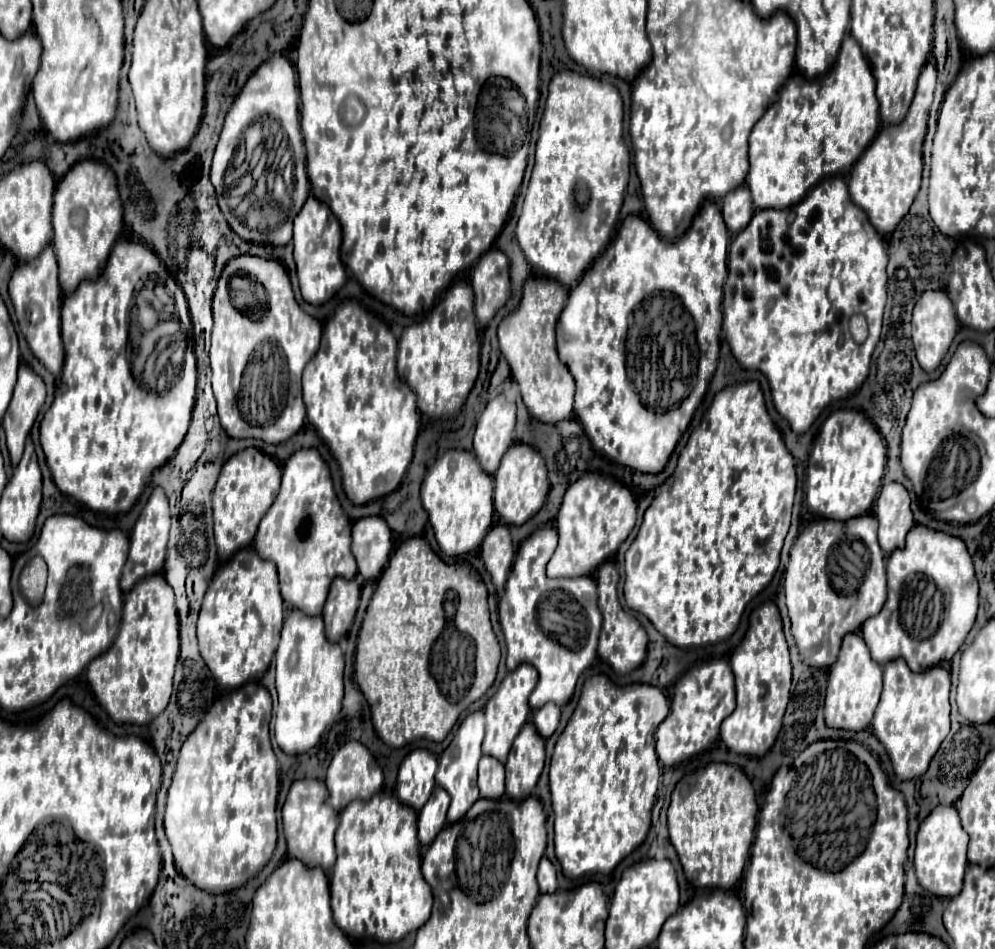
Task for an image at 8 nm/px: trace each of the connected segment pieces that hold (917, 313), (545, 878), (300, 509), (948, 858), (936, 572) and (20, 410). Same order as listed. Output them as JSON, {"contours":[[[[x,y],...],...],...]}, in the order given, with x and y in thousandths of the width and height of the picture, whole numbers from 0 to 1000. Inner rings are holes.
{"contours":[[[[931,308],[923,314],[917,333],[917,360],[919,360],[921,377],[931,392],[939,392],[947,384],[961,354],[961,348],[963,348],[963,335],[959,331],[959,322],[951,312],[951,308]]],[[[545,904],[545,908],[543,908],[541,934],[543,934],[543,942],[559,940],[559,917],[551,904]]],[[[318,472],[295,476],[283,493],[283,514],[261,550],[255,577],[263,590],[275,590],[281,607],[281,624],[291,641],[320,649],[326,641],[336,609],[354,611],[358,592],[352,582],[354,550],[344,540],[334,514],[330,491]]],[[[941,849],[933,862],[925,868],[923,885],[921,885],[921,902],[919,902],[919,917],[923,932],[943,944],[943,946],[959,946],[963,938],[967,938],[969,917],[973,913],[971,906],[971,891],[973,879],[967,875],[963,856],[959,849]]],[[[919,554],[919,558],[915,558],[915,567],[911,567],[911,580],[894,584],[890,590],[890,605],[892,632],[882,649],[876,649],[866,658],[866,670],[876,687],[876,695],[888,702],[894,695],[907,693],[917,708],[929,708],[933,704],[955,698],[977,664],[983,645],[983,611],[971,573],[961,565],[941,561],[931,554]],[[915,605],[931,607],[943,613],[943,622],[951,622],[951,647],[947,647],[947,664],[943,664],[943,668],[931,677],[919,677],[919,672],[915,672],[903,658],[903,630]]],[[[22,384],[18,390],[18,405],[14,411],[14,419],[2,443],[12,493],[16,493],[22,483],[26,459],[44,426],[44,419],[46,419],[46,407],[42,398],[34,394],[32,388]]]]}

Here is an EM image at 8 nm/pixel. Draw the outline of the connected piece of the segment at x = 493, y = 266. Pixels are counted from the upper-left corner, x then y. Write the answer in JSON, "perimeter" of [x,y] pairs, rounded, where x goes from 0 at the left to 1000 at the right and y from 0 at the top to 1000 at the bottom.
{"perimeter":[[[488,266],[474,285],[474,306],[476,306],[476,329],[482,346],[488,346],[496,331],[515,312],[513,278],[507,266]]]}

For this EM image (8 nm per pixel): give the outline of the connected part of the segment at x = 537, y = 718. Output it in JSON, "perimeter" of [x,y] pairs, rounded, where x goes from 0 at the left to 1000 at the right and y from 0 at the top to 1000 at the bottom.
{"perimeter":[[[549,742],[549,744],[545,744],[545,748],[539,748],[539,750],[537,750],[535,761],[537,761],[539,771],[549,780],[549,778],[553,778],[553,776],[559,771],[559,767],[561,767],[563,746],[557,744],[557,742]]]}

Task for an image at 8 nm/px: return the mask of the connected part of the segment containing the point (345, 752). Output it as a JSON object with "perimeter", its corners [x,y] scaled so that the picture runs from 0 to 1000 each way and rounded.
{"perimeter":[[[348,782],[334,799],[328,816],[330,845],[338,856],[344,856],[354,843],[372,843],[378,835],[384,832],[386,816],[374,795],[362,782]]]}

